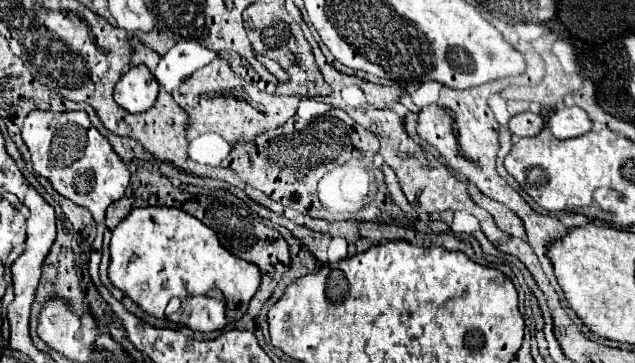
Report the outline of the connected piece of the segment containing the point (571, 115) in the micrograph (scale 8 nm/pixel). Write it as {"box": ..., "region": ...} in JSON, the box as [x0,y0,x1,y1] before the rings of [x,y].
{"box":[548,107,592,139],"region":[[[564,107],[550,115],[548,129],[558,139],[574,139],[592,129],[592,121],[580,107]]]}

